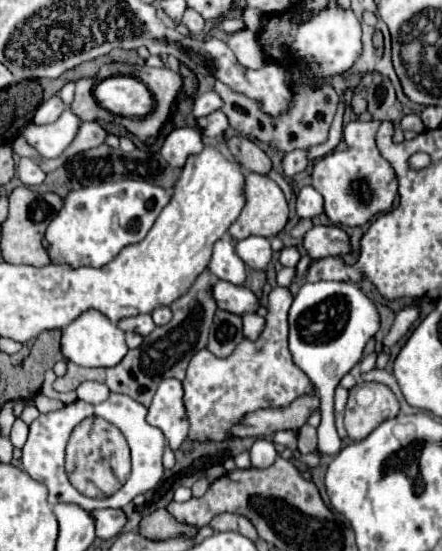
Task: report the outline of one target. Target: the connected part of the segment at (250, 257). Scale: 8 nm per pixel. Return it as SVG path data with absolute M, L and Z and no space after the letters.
M251 235L247 239L241 239L235 243L235 253L243 259L243 263L251 269L257 269L257 271L263 271L267 267L267 263L271 261L271 245L269 245L269 239L265 237L257 237L257 235Z

